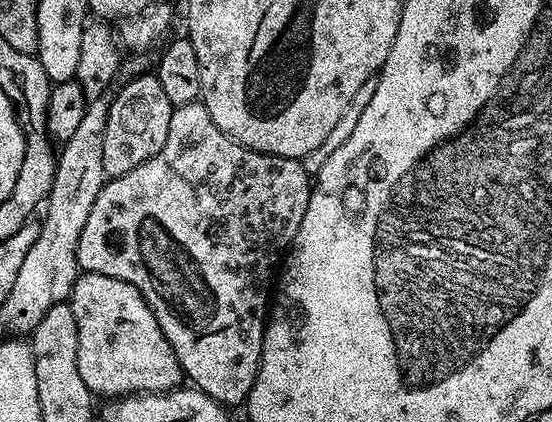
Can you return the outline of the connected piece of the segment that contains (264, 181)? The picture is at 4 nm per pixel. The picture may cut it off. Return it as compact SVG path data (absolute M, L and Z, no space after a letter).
M198 99L178 105L171 115L171 128L167 130L167 143L147 163L139 163L135 171L127 171L122 177L108 178L99 191L99 199L91 207L91 215L87 215L87 224L81 232L81 245L77 248L77 260L80 268L86 273L98 273L115 279L123 279L131 283L141 293L141 298L151 307L163 335L167 335L167 343L177 350L177 358L186 378L191 380L192 388L201 389L211 399L221 405L240 406L249 396L255 383L255 375L261 366L263 351L263 335L267 314L271 309L271 290L275 285L275 274L282 264L283 258L295 235L299 231L299 223L303 223L303 215L307 215L307 203L311 192L311 177L305 172L305 166L296 157L276 157L273 153L260 153L240 145L234 137L229 137L211 119L207 107Z

